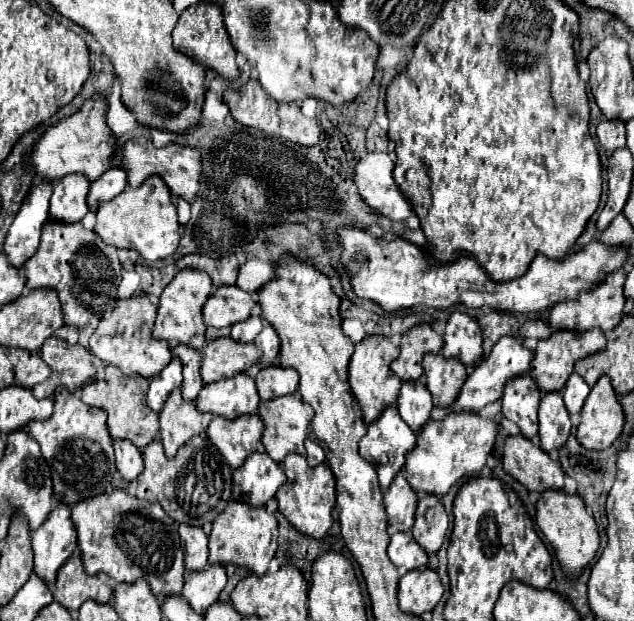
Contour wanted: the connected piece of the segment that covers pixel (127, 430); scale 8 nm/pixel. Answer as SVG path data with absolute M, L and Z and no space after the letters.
M114 375L102 381L92 381L82 389L82 401L92 407L100 407L108 413L108 431L114 439L130 439L136 447L146 447L158 435L158 413L146 405L148 379L138 375Z

